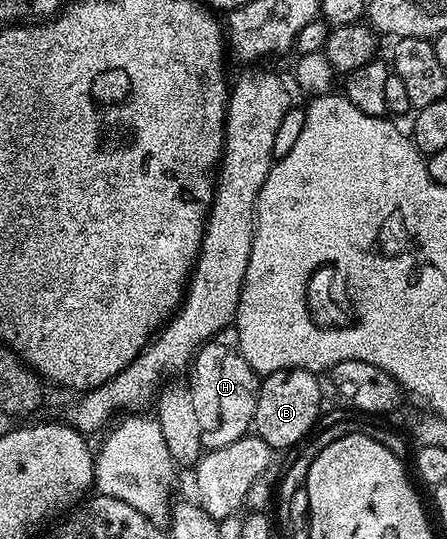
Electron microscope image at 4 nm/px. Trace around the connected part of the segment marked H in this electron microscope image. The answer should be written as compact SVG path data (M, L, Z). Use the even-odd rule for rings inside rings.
M236 326L224 327L199 348L191 364L192 371L193 376L187 383L193 393L199 429L203 429L203 448L231 445L231 441L239 441L244 435L250 434L255 417L259 376L251 369L251 365L247 365L239 349Z

